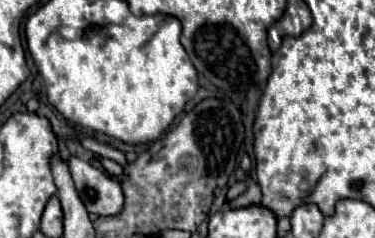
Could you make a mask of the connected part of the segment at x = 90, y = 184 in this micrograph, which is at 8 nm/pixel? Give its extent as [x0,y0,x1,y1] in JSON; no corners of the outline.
[68,156,124,216]

